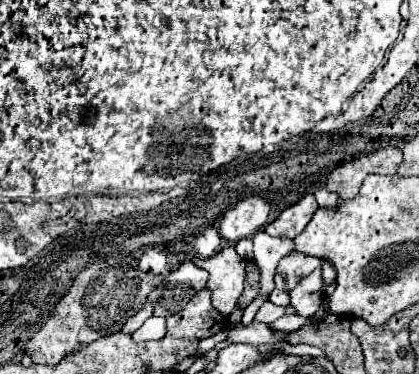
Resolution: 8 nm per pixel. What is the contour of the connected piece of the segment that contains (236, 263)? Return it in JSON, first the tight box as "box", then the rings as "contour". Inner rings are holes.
{"box":[190,245,246,315],"contour":[[[234,245],[220,249],[208,259],[190,257],[198,267],[210,273],[208,289],[212,291],[212,305],[222,313],[230,315],[242,289],[244,289],[244,267],[246,261],[236,253]]]}

